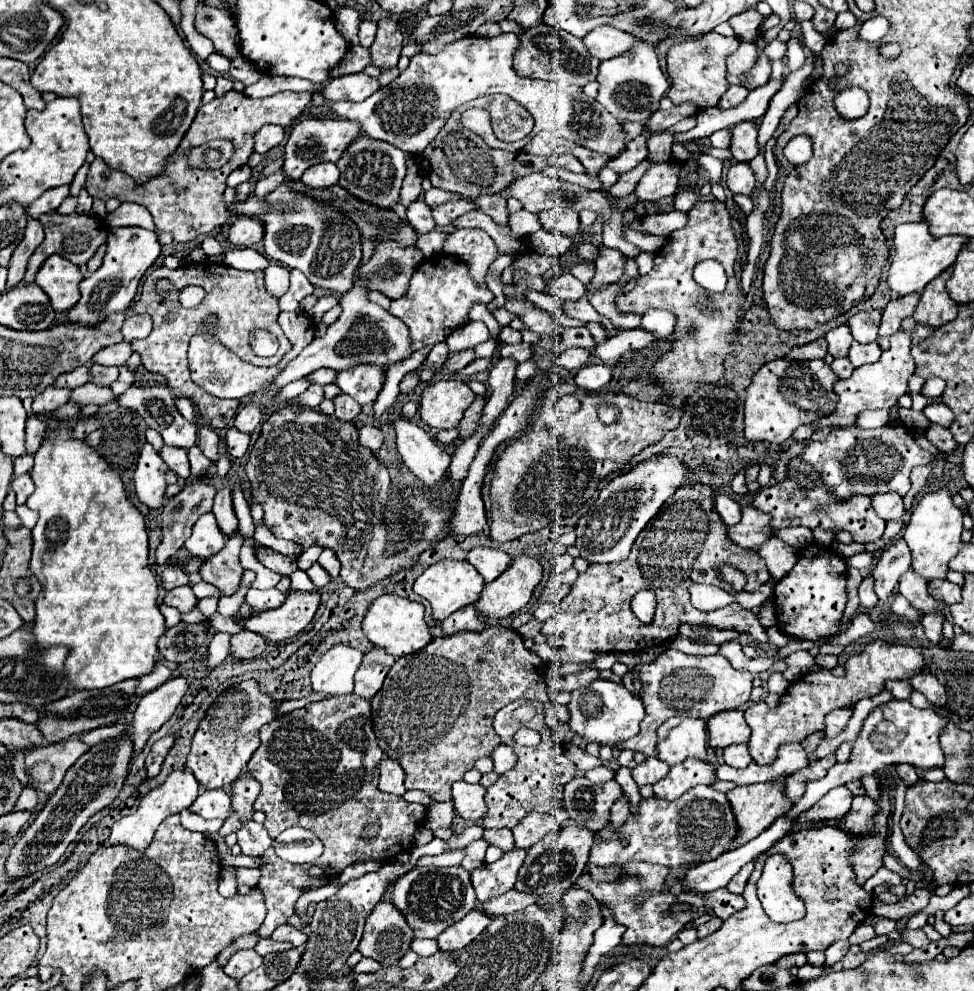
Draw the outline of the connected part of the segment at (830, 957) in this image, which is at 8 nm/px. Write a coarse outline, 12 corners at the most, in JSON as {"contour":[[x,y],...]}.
{"contour":[[833,942],[825,950],[825,966],[839,962],[849,950],[849,942]]}

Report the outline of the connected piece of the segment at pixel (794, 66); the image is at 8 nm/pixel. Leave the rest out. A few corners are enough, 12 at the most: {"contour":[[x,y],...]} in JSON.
{"contour":[[799,38],[787,42],[787,72],[795,72],[805,64]]}

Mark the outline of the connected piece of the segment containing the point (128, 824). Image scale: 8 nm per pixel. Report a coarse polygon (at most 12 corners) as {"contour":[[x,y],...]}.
{"contour":[[175,770],[117,820],[111,844],[145,850],[157,826],[199,796],[191,770]]}

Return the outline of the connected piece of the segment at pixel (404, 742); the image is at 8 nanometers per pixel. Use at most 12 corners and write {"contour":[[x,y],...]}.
{"contour":[[517,630],[433,638],[371,698],[405,788],[437,802],[501,744],[493,716],[547,694]]}

